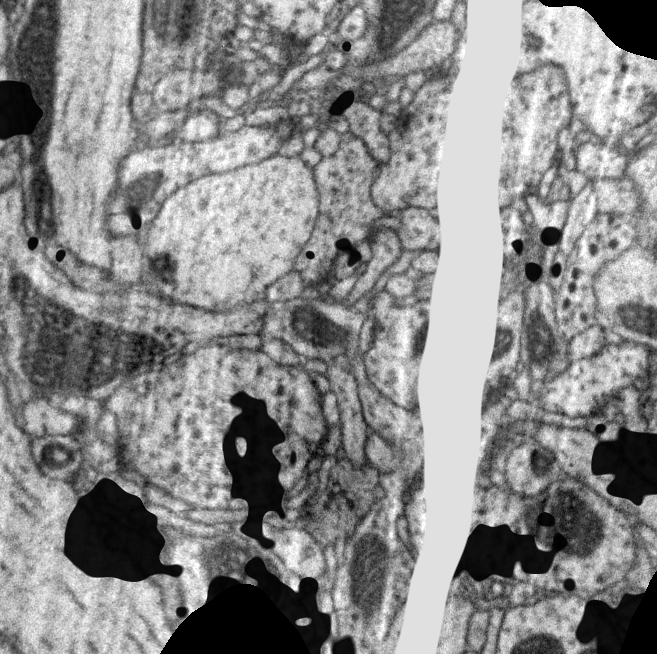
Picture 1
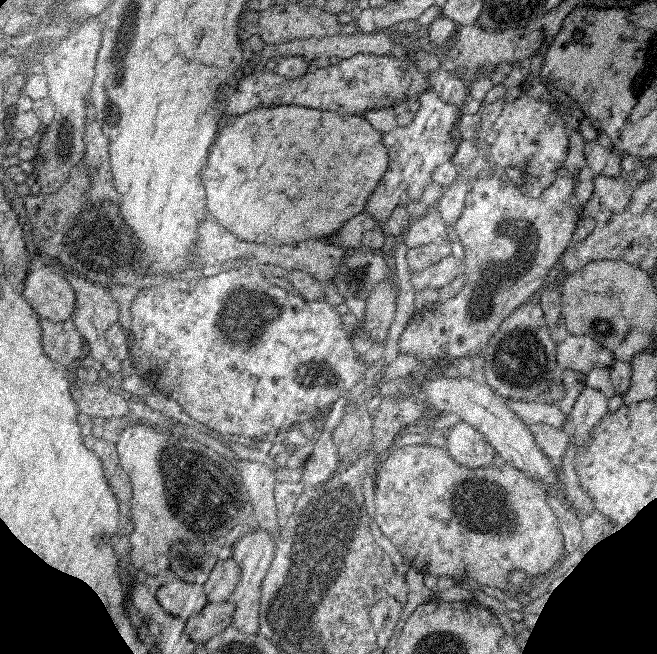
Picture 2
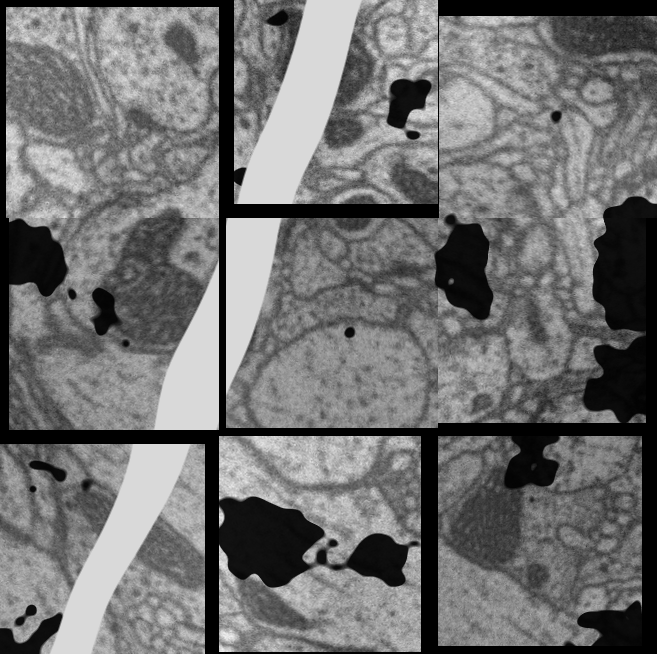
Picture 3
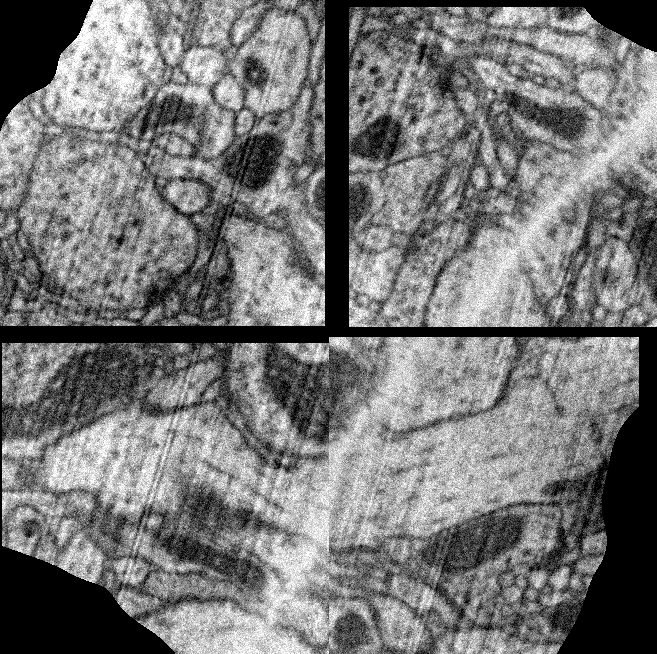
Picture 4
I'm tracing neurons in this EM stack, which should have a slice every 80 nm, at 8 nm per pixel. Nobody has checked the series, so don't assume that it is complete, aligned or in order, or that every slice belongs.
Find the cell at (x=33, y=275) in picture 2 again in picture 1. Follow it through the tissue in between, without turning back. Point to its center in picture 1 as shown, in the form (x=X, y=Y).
(x=37, y=417)

